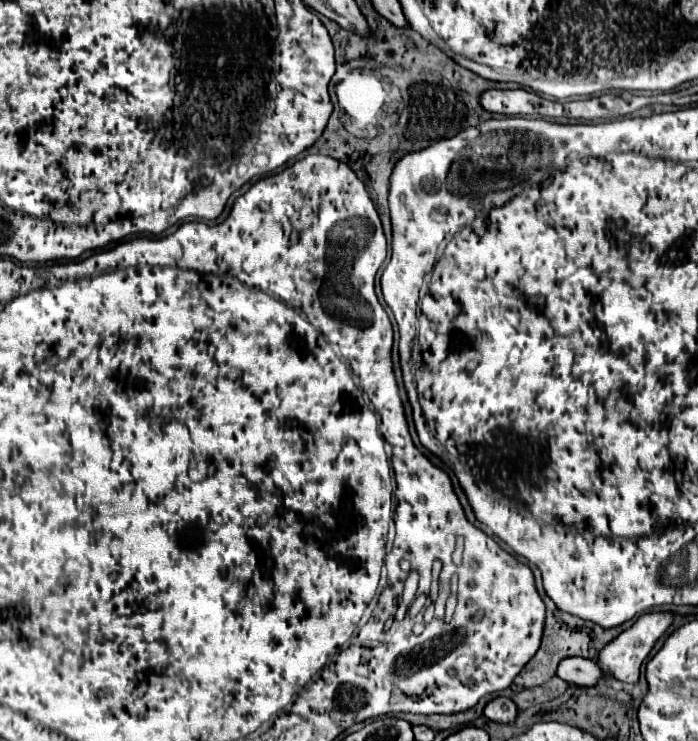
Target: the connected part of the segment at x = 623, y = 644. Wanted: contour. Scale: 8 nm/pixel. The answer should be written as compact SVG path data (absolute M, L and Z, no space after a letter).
M652 612L652 614L644 614L640 616L634 626L630 630L624 630L618 638L614 638L608 646L602 648L600 652L600 664L620 682L630 682L636 684L640 680L640 668L642 662L646 660L646 656L650 654L652 646L656 644L656 640L668 630L668 626L674 622L674 614L670 612Z

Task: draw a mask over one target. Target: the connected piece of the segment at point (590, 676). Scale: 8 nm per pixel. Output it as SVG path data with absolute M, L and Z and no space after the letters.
M574 656L574 658L564 658L560 662L558 676L574 686L596 686L602 680L604 670L594 660Z

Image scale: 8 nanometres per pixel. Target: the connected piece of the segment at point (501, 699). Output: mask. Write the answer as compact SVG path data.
M498 696L494 700L490 700L484 708L484 716L492 722L502 722L502 724L510 724L516 720L518 716L518 706L506 698L506 696Z

